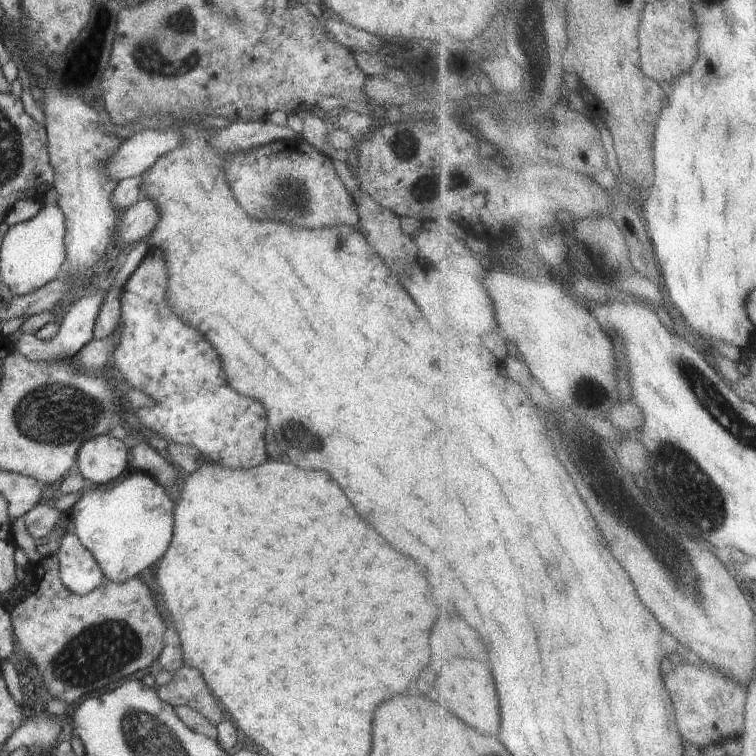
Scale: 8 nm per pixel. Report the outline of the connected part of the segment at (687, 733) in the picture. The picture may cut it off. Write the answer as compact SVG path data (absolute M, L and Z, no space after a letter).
M696 664L682 668L668 684L678 714L680 714L680 730L684 738L696 747L708 746L712 742L722 743L728 738L743 736L746 732L748 694L746 686L738 684L730 674L712 666L712 664Z

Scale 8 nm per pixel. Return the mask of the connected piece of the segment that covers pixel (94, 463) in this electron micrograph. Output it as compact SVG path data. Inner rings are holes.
M108 434L86 440L76 456L80 474L89 480L90 485L102 487L114 482L130 468L129 445L130 442Z

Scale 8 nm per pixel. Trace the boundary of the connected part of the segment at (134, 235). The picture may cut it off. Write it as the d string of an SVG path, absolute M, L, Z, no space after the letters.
M139 198L134 206L127 208L120 215L112 245L119 245L120 248L130 244L134 246L136 242L150 235L158 220L160 216L156 204L152 200Z

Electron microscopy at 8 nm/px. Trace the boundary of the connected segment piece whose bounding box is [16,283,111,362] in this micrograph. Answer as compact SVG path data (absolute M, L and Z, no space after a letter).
M108 283L103 286L107 292L93 290L87 296L73 304L67 313L59 320L60 328L56 336L50 340L40 340L36 335L24 334L16 331L16 349L30 362L52 362L52 360L70 360L77 352L80 352L92 339L96 318L100 314L105 297L111 294Z

